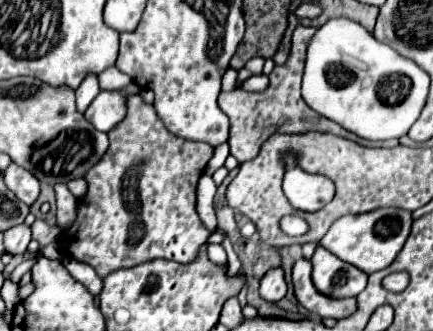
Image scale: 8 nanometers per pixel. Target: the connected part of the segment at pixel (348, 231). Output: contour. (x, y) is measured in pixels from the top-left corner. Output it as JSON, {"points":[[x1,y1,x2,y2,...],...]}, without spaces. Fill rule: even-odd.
{"points":[[395,206,375,208,371,212,363,212,357,216,343,216,323,236,323,248,333,252,337,258,357,266,359,270,371,274,387,268,395,260,395,256,401,252,411,232,411,224,413,224,413,214,409,210]]}

